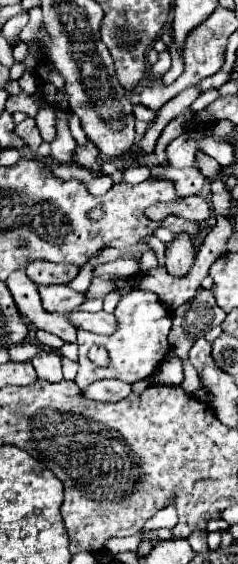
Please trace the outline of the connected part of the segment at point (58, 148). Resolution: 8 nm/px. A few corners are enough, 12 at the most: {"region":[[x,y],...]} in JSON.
{"region":[[56,121],[51,156],[58,163],[72,163],[76,141],[66,121]]}

